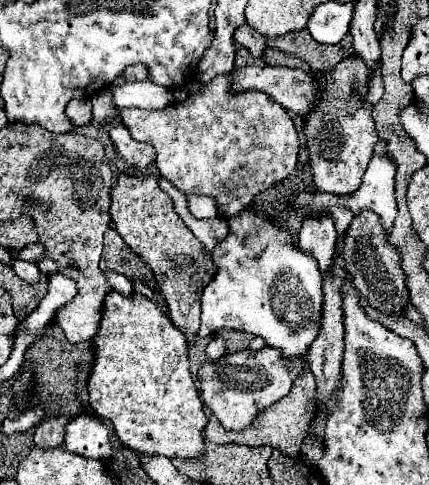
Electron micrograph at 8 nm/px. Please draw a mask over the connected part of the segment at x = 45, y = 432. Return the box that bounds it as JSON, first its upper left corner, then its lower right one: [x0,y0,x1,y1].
[35,415,69,447]

